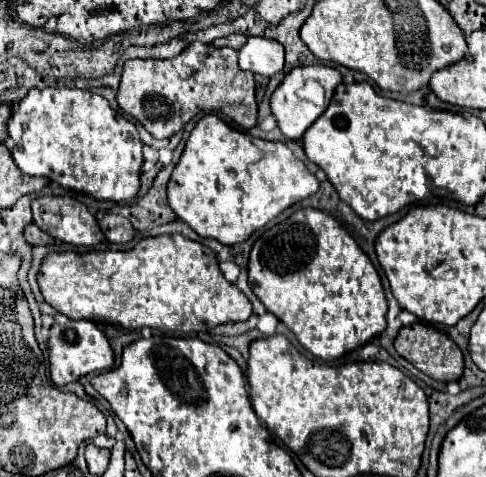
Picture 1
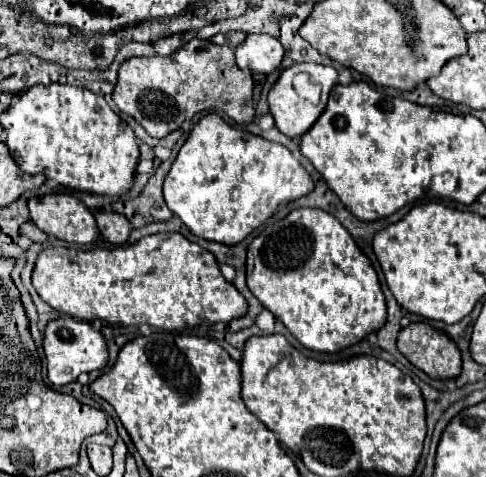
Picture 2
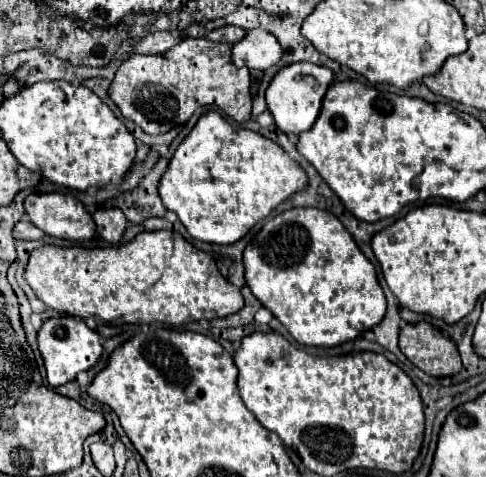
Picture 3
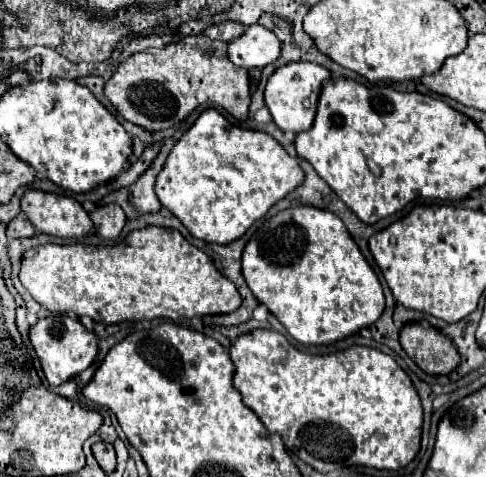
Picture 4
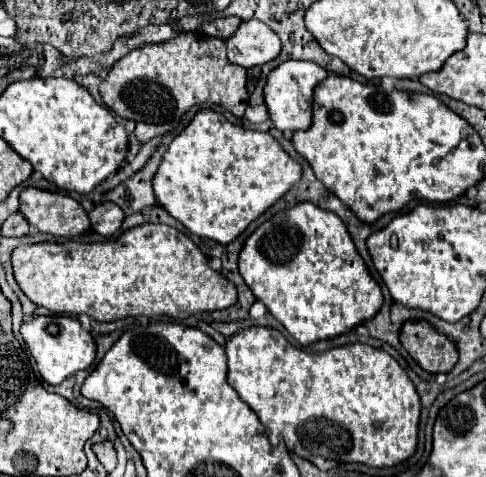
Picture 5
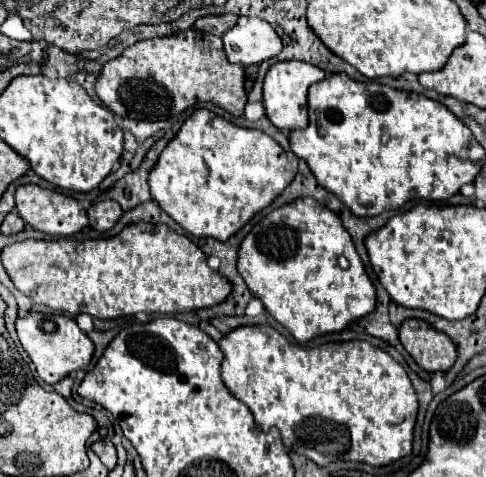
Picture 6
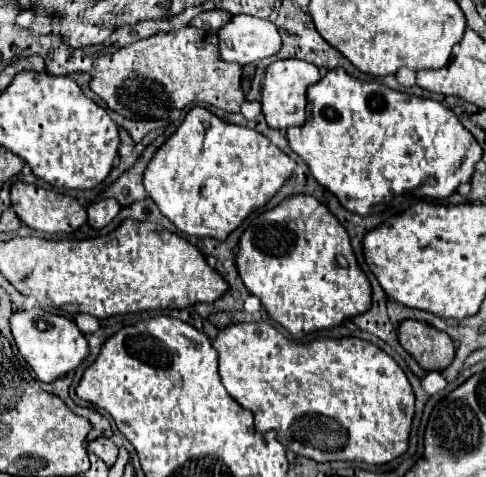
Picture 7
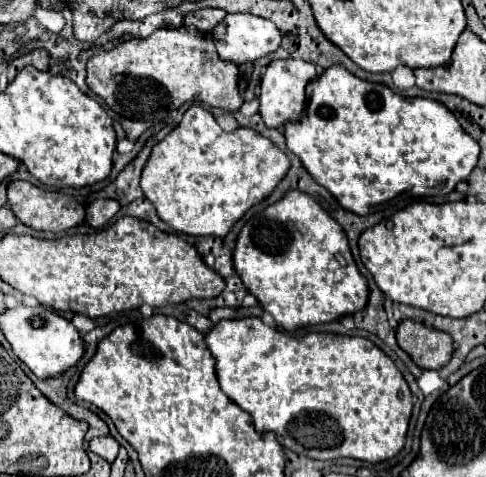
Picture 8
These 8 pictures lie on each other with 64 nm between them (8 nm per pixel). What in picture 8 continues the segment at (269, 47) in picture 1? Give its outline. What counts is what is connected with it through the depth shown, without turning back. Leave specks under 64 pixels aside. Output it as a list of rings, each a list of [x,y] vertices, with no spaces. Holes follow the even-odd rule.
[[[228,14],[212,32],[222,60],[254,62],[280,46],[280,30],[270,20],[252,14]]]

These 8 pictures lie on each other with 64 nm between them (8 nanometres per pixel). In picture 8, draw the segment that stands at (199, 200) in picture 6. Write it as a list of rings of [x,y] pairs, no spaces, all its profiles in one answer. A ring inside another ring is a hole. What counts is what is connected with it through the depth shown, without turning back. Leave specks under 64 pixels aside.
[[[190,106],[184,112],[182,122],[160,144],[152,148],[152,156],[144,166],[140,184],[144,196],[156,206],[158,216],[176,232],[190,236],[224,238],[232,230],[232,226],[246,214],[248,208],[272,194],[278,182],[286,176],[288,168],[288,156],[280,148],[276,148],[276,144],[272,144],[272,140],[268,140],[266,136],[260,136],[256,130],[242,126],[226,132],[208,110],[200,106]]]

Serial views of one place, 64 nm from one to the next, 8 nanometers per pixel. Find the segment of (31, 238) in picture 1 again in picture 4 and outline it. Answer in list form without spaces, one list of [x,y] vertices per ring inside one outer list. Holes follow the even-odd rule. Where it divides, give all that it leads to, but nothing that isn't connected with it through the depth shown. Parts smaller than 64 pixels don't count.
[[[22,216],[12,220],[12,224],[8,224],[8,238],[32,238],[34,234],[36,228]]]

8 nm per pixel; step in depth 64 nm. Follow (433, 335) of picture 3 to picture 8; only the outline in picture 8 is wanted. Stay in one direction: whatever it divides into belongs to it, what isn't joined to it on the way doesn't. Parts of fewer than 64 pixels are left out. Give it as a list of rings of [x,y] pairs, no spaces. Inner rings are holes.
[[[402,320],[396,328],[396,338],[400,348],[426,370],[440,370],[450,362],[454,352],[452,338],[446,332],[414,320]]]

